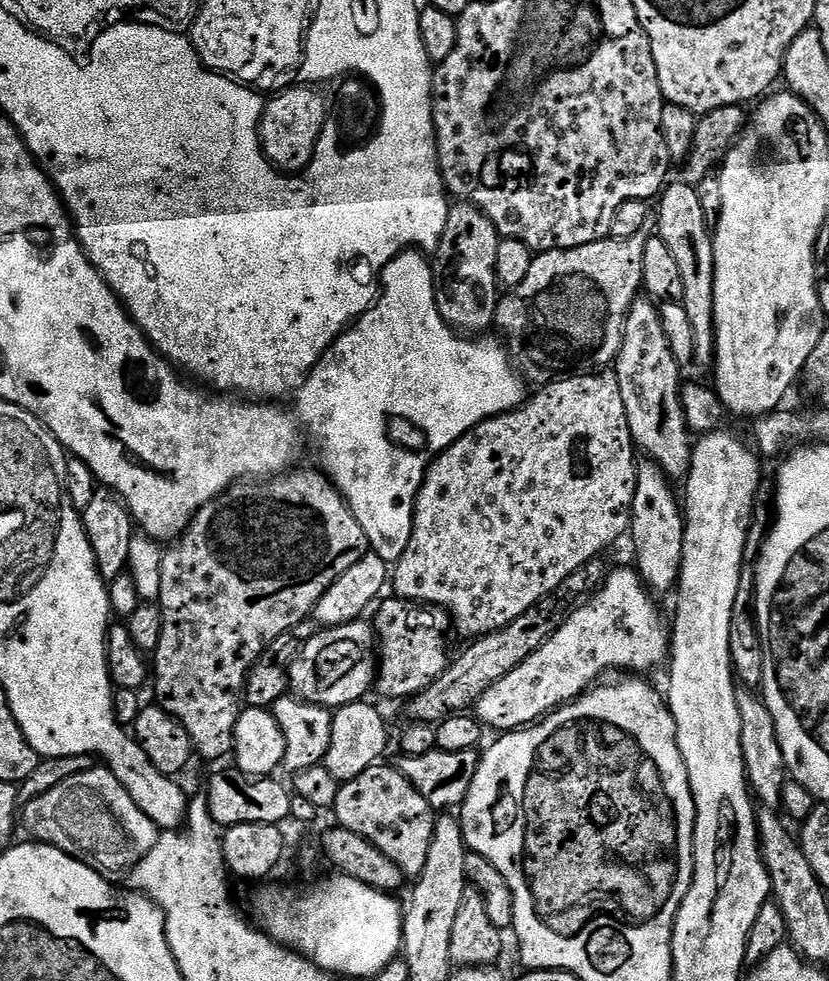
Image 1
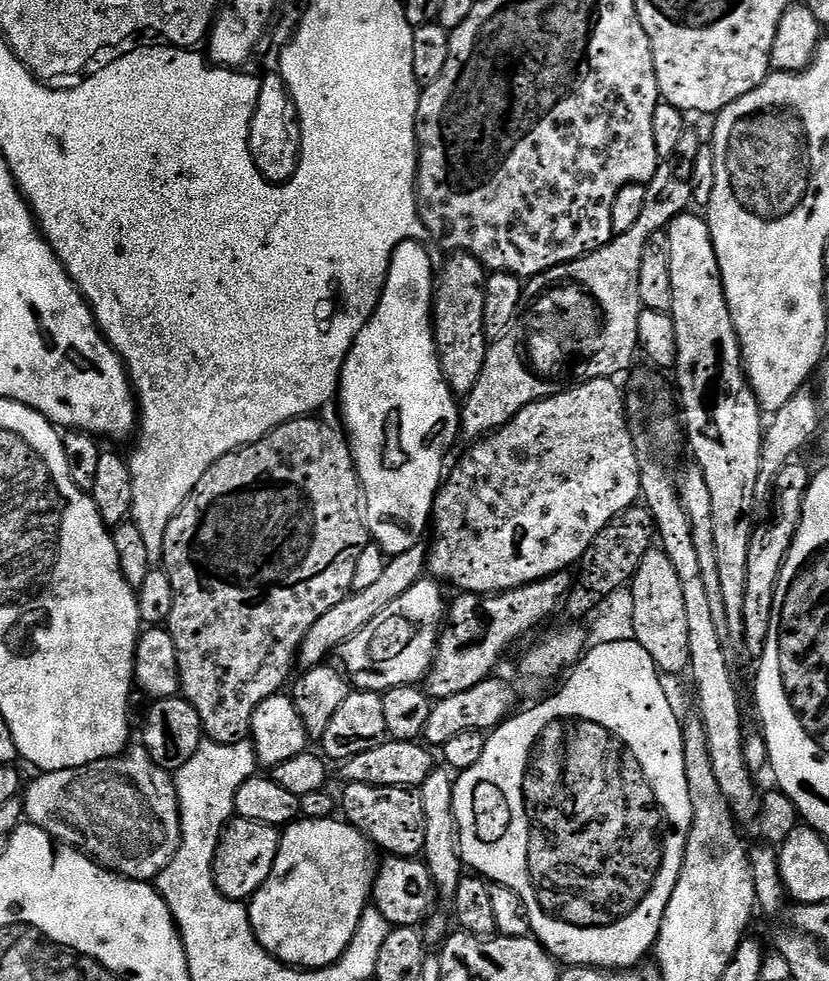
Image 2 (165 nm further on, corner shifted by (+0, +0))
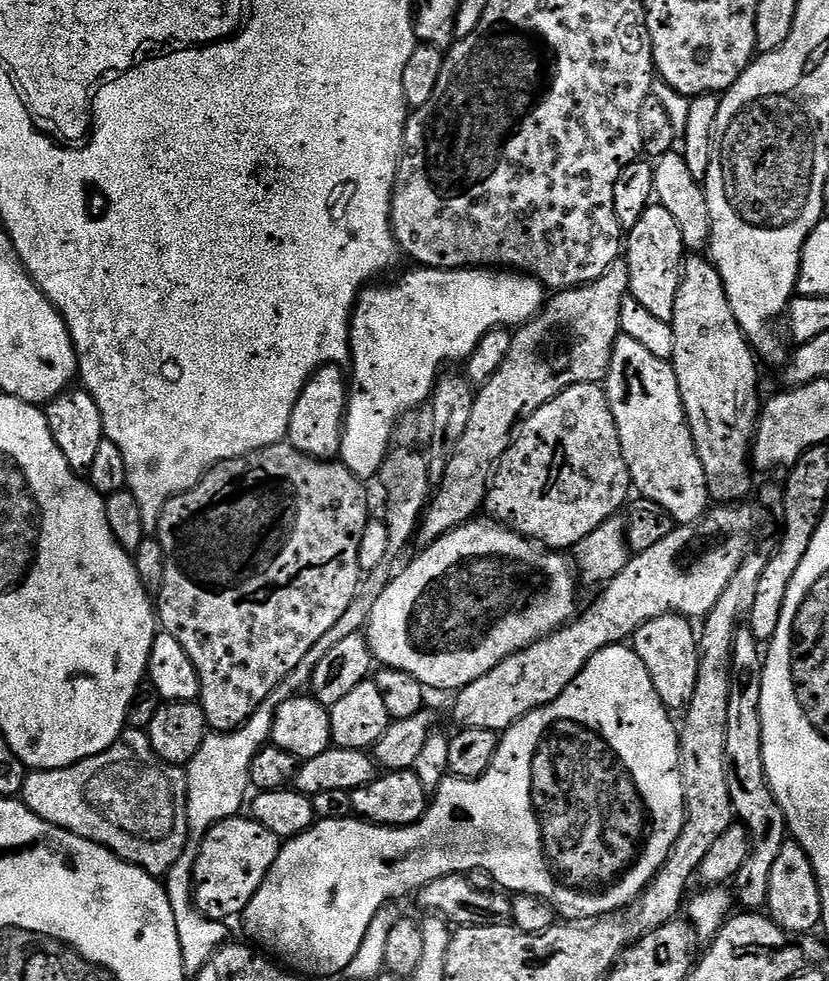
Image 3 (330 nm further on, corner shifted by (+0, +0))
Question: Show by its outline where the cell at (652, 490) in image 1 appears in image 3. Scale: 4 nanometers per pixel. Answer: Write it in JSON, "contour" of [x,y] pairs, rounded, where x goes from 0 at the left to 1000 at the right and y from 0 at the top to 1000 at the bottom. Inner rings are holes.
{"contour":[[[807,626],[776,636],[760,652],[760,660],[774,671],[774,679],[784,683],[784,695],[789,695],[794,712],[808,724],[829,723],[837,712],[837,695],[842,695],[842,644],[838,639],[835,641],[835,636],[829,628]]]}

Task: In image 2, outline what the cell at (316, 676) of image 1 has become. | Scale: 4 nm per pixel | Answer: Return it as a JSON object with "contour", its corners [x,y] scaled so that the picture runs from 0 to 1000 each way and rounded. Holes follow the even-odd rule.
{"contour":[[[509,589],[503,595],[495,597],[495,601],[485,606],[485,610],[475,610],[475,614],[470,614],[470,618],[466,618],[466,622],[461,622],[461,626],[456,626],[456,630],[446,634],[446,638],[432,642],[427,650],[422,650],[410,660],[408,672],[415,676],[414,684],[426,702],[462,707],[469,701],[502,699],[510,694],[521,682],[526,656],[531,653],[532,643],[538,636],[538,612],[536,616],[534,601],[537,602],[525,590]]]}

